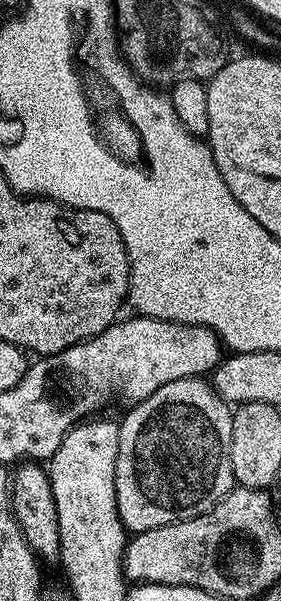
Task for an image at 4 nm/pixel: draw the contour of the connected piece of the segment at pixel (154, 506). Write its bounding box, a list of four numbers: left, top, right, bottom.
[115,377,237,534]

